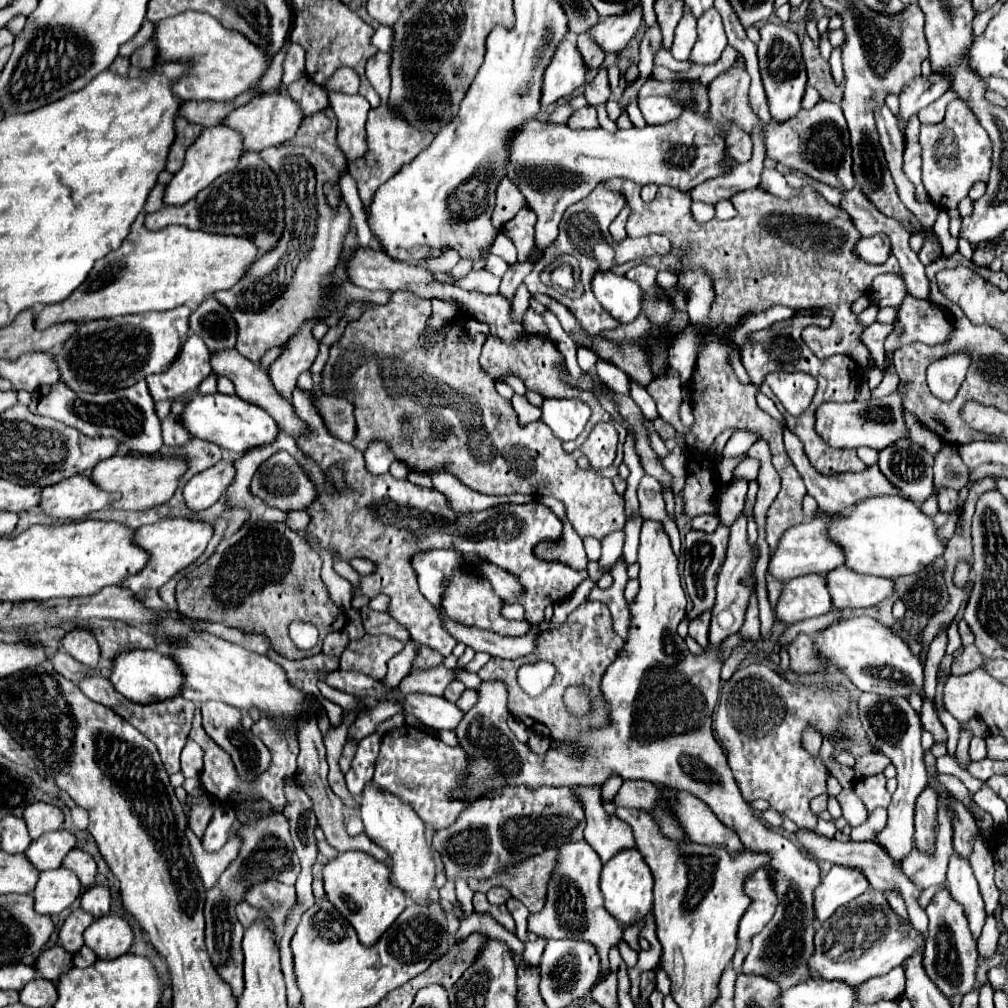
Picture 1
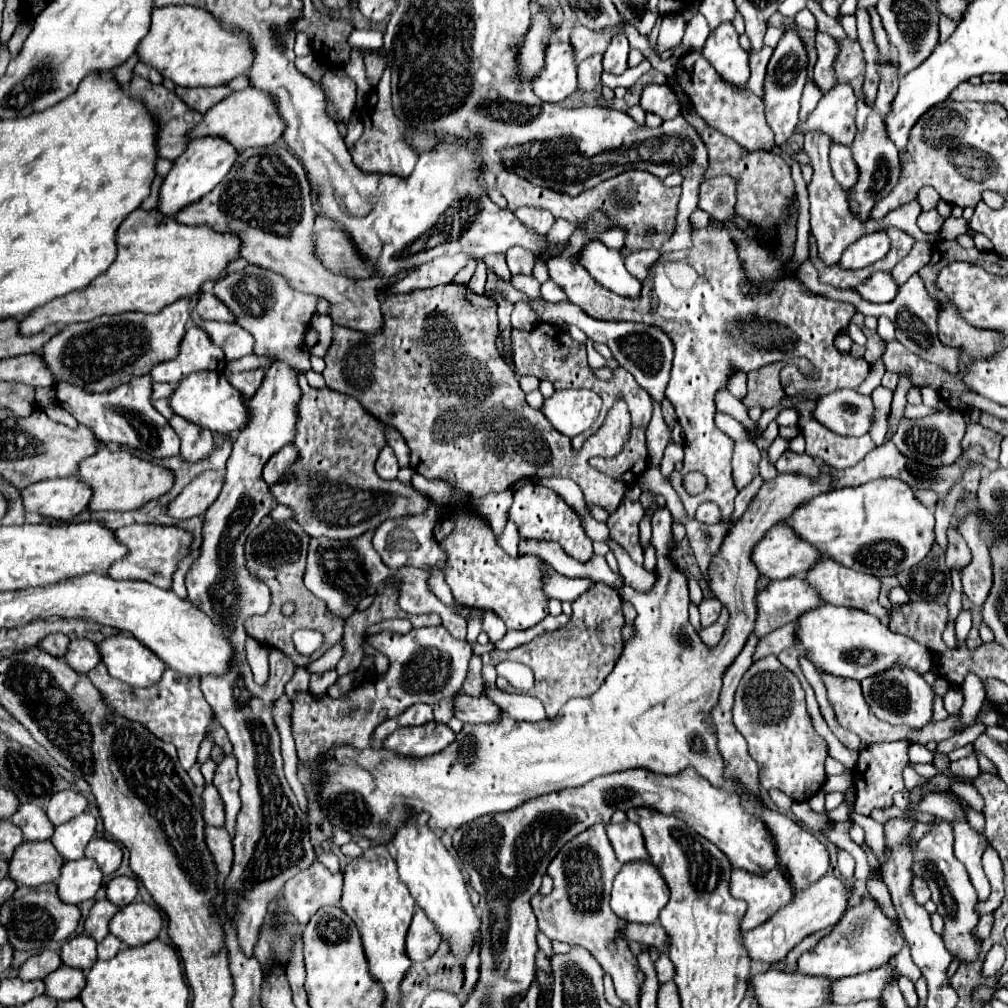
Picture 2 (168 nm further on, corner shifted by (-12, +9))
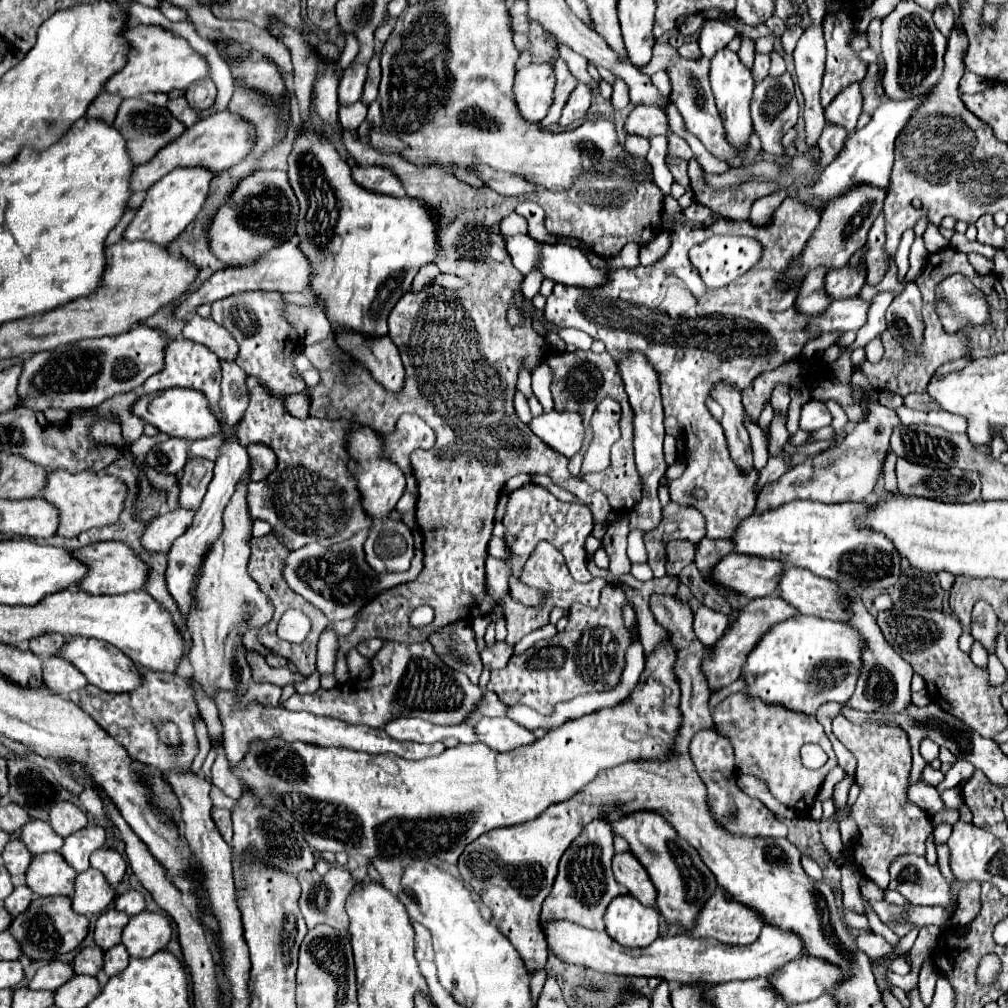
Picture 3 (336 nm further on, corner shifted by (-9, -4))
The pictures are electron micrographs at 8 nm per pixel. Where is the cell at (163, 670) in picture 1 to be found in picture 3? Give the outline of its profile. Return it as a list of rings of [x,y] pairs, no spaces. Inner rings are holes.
[[[73,638],[71,642],[67,642],[65,650],[61,650],[61,658],[69,660],[77,670],[81,670],[89,680],[89,684],[111,694],[133,692],[135,688],[141,686],[141,680],[143,680],[143,674],[139,672],[139,668],[133,662],[129,662],[129,658],[121,654],[121,650],[105,642],[97,642],[93,638]]]

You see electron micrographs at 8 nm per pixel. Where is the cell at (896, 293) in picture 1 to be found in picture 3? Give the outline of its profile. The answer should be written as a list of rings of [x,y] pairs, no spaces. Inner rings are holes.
[[[857,296],[835,300],[819,318],[813,320],[813,328],[819,332],[859,330],[867,322],[869,308],[871,308],[871,302]]]

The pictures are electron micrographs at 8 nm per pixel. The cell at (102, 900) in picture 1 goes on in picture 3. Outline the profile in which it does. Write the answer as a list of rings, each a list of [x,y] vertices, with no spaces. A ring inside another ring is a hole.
[[[129,890],[129,892],[125,892],[125,894],[121,894],[121,896],[115,898],[115,910],[125,912],[127,916],[135,916],[143,908],[145,908],[143,896],[137,890]]]

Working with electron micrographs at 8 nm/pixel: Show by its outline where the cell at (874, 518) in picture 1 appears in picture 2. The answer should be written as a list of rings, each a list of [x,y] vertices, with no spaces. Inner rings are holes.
[[[876,479],[860,487],[822,493],[802,501],[782,523],[818,549],[822,557],[878,579],[920,563],[934,543],[934,513],[914,499],[910,485],[896,479]]]

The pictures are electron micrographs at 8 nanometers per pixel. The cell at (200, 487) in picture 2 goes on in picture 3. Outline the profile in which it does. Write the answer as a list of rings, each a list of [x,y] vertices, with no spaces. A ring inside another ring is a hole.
[[[183,508],[155,516],[143,534],[143,546],[151,552],[167,552],[175,538],[185,534],[185,530],[191,526],[193,516],[195,510]]]

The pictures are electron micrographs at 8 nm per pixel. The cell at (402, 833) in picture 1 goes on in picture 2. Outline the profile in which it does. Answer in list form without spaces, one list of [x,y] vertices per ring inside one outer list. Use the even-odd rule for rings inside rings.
[[[420,813],[414,821],[408,821],[408,825],[402,825],[392,845],[396,847],[396,863],[400,879],[410,889],[410,895],[414,897],[416,905],[426,913],[426,917],[436,925],[436,931],[440,933],[442,941],[450,945],[450,951],[466,959],[466,955],[472,951],[474,943],[480,937],[480,917],[470,901],[470,895],[466,891],[466,881],[456,865],[456,859],[446,851],[446,847],[440,843],[440,839],[428,829],[428,815]]]

